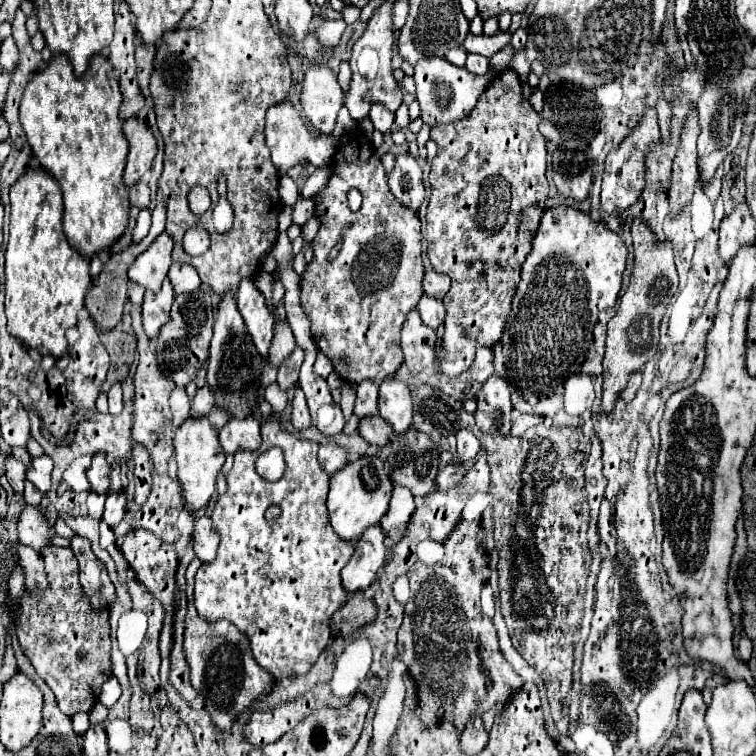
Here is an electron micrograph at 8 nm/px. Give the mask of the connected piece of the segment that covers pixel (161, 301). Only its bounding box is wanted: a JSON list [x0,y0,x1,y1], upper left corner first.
[143,279,175,339]

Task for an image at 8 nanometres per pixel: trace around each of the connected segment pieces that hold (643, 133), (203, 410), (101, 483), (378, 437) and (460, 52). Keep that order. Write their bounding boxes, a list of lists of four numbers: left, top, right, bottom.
[[601,109,659,215],[193,385,215,417],[87,453,111,495],[359,415,393,447],[444,46,467,67]]

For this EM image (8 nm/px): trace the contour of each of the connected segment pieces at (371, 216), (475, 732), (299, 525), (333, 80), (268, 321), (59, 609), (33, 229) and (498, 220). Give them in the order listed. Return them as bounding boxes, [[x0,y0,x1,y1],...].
[[301,129,425,385],[461,715,489,755],[195,417,355,679],[301,65,343,135],[235,279,273,357],[17,545,113,717],[5,169,89,359],[427,69,549,375]]

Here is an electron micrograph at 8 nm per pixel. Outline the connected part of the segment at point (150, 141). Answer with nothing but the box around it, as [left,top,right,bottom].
[123,117,157,187]

